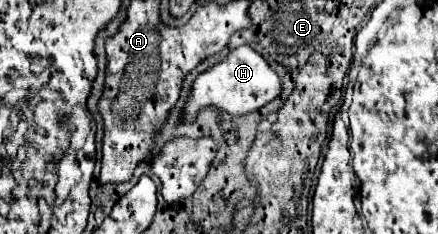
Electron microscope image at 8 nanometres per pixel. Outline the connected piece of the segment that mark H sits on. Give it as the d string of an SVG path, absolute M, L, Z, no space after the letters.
M238 46L220 64L216 64L214 68L196 76L192 94L184 108L184 120L186 122L194 120L198 110L204 106L210 106L210 104L218 106L230 114L242 116L242 114L262 108L264 104L274 100L278 94L280 94L280 78L276 76L276 72L250 46Z

